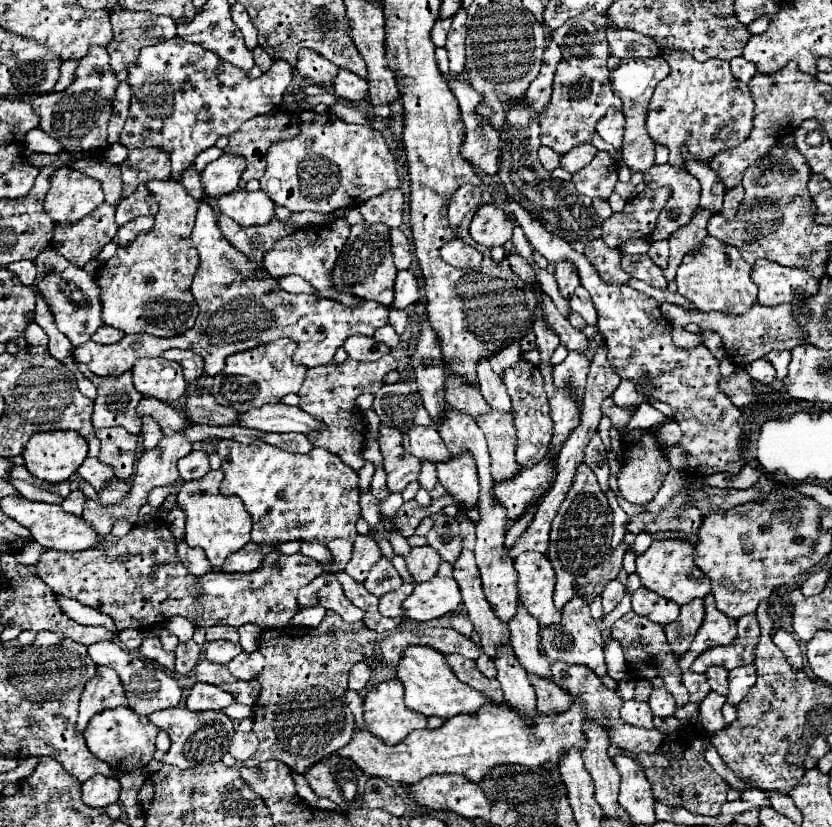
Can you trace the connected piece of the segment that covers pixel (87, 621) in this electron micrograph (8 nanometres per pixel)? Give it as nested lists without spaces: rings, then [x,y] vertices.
[[[58,597],[58,605],[60,605],[60,609],[62,609],[70,619],[74,619],[76,623],[82,623],[82,625],[104,625],[104,627],[110,629],[112,633],[118,631],[118,629],[114,629],[114,621],[112,621],[110,617],[106,617],[104,613],[98,613],[96,609],[90,609],[90,607],[86,607],[86,605],[80,605],[78,601]]]

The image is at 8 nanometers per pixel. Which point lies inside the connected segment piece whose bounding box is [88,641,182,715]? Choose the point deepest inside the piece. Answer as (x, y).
(148, 688)

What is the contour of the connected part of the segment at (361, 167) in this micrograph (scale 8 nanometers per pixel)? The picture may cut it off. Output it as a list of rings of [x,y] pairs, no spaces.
[[[318,115],[314,121],[304,121],[300,133],[290,141],[278,141],[268,149],[268,167],[260,179],[260,189],[282,207],[288,207],[294,213],[300,211],[320,211],[330,213],[338,207],[358,207],[374,195],[380,195],[388,189],[398,187],[398,173],[394,155],[384,139],[384,135],[366,125],[348,125],[334,115]]]

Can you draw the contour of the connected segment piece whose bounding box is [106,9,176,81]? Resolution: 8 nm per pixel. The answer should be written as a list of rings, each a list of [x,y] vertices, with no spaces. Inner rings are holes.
[[[114,9],[110,17],[112,17],[110,21],[114,29],[114,39],[110,41],[110,45],[106,45],[106,51],[110,53],[110,67],[114,69],[118,81],[126,81],[126,67],[134,65],[142,47],[158,45],[162,41],[176,37],[176,23],[170,21],[170,17],[160,17],[160,15],[142,13],[142,11],[134,13],[134,11],[122,11],[122,9]]]

